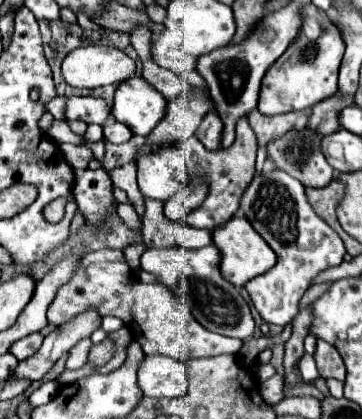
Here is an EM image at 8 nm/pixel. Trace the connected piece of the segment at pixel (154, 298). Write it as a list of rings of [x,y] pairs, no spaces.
[[[104,248],[98,252],[86,254],[78,262],[70,282],[58,288],[52,304],[48,306],[48,320],[52,326],[60,326],[62,322],[68,322],[68,318],[84,312],[90,306],[98,308],[102,316],[110,314],[110,316],[122,318],[128,324],[130,332],[134,334],[136,342],[140,342],[144,354],[148,356],[160,354],[160,356],[176,358],[180,362],[188,362],[192,358],[236,354],[244,344],[236,338],[214,334],[204,326],[200,326],[190,314],[190,310],[164,284],[138,282],[122,250]]]

